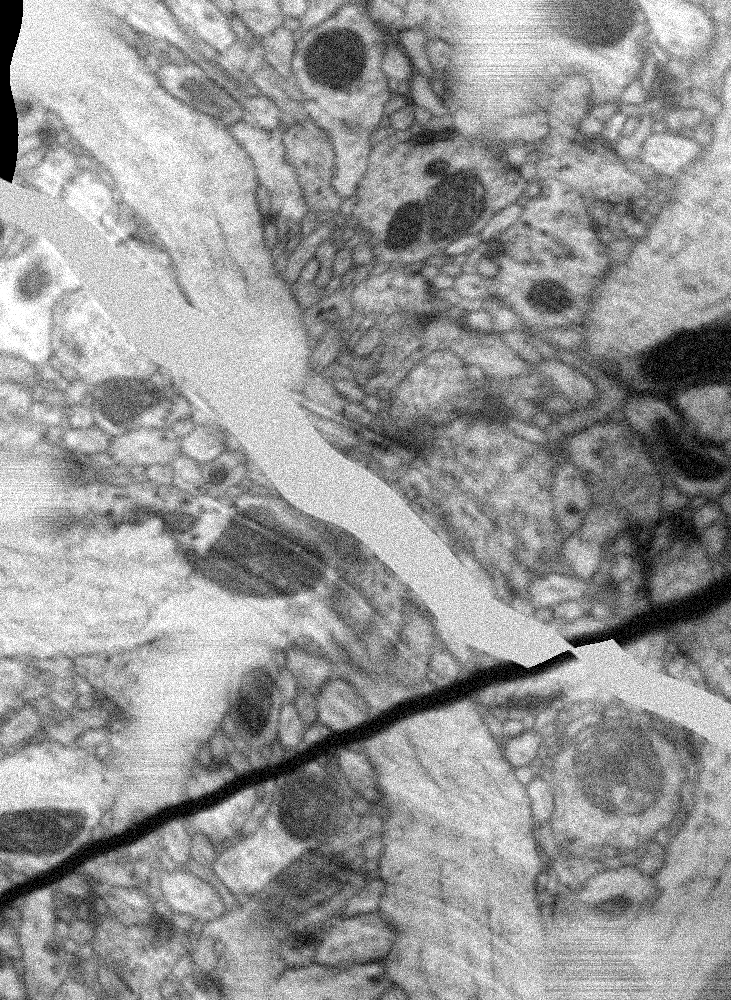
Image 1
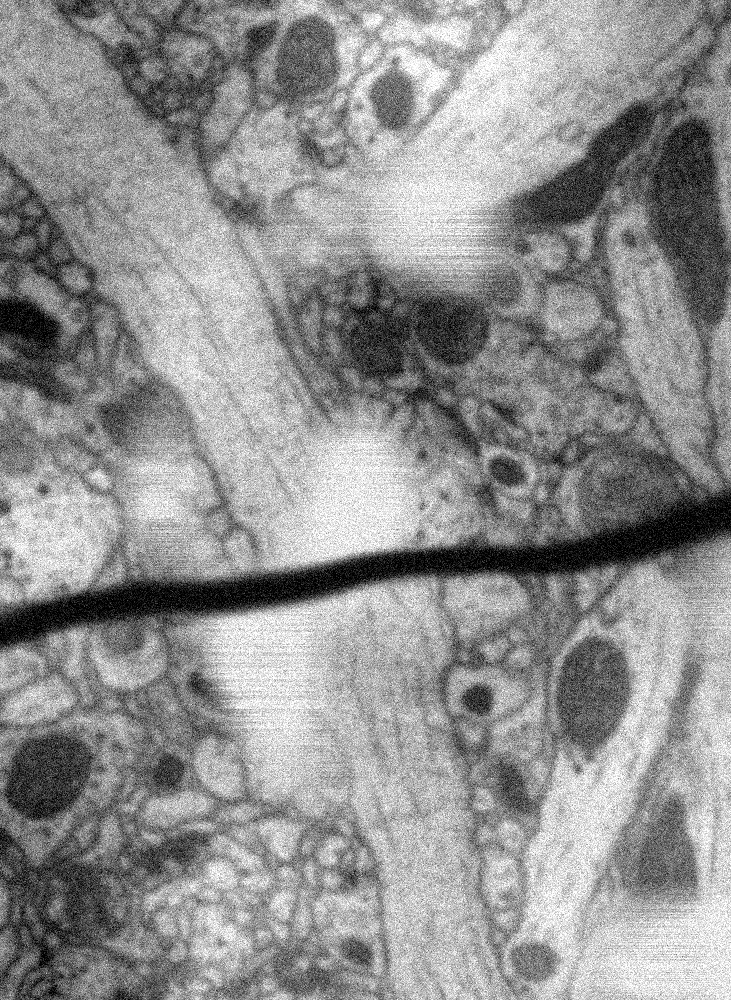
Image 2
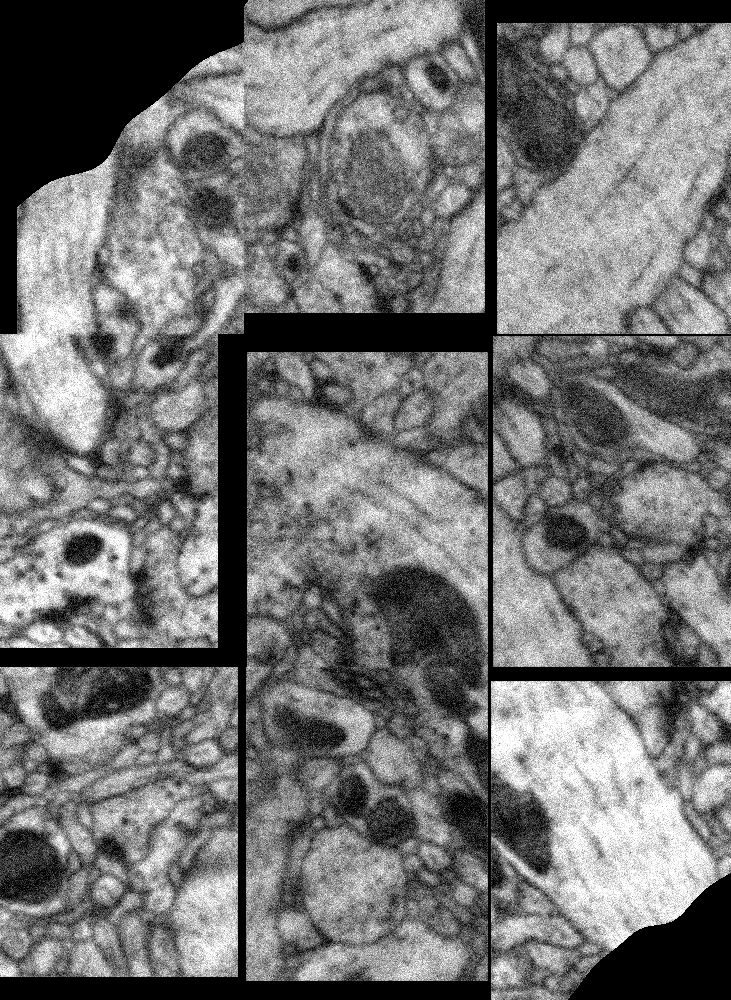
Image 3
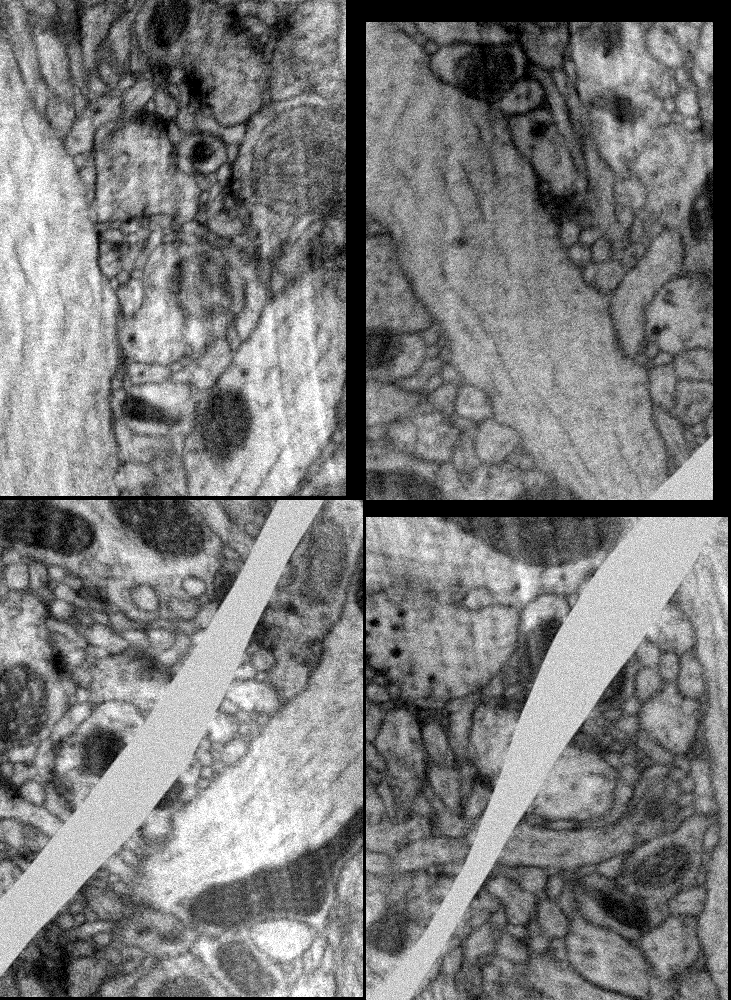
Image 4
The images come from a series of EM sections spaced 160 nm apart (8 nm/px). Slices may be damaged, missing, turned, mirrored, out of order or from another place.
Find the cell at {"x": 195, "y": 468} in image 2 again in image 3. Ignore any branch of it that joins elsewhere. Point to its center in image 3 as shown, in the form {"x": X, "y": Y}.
{"x": 510, "y": 493}

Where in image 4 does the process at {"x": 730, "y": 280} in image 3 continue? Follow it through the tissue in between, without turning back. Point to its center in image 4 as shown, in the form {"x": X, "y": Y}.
{"x": 557, "y": 980}

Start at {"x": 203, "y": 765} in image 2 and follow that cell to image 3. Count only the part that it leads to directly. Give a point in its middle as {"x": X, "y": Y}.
{"x": 699, "y": 328}

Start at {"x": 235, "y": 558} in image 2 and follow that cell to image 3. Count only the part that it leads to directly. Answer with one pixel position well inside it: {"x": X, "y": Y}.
{"x": 483, "y": 468}

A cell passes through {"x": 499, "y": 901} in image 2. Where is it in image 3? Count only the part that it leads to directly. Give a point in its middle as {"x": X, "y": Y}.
{"x": 622, "y": 53}

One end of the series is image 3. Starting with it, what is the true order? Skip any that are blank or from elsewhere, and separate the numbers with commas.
3, 1, 4, 2

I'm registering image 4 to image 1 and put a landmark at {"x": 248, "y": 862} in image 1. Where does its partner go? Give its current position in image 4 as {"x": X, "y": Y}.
{"x": 588, "y": 843}

